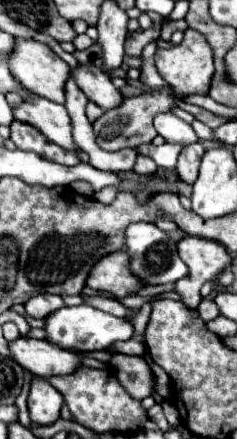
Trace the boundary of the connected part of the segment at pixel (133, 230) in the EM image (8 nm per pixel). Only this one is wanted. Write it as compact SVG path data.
M135 222L135 224L127 226L125 238L127 238L125 246L127 246L127 254L129 254L129 270L131 270L131 274L137 274L137 278L143 286L161 286L161 284L177 282L187 276L187 266L181 262L175 242L163 230L159 230L155 224Z

